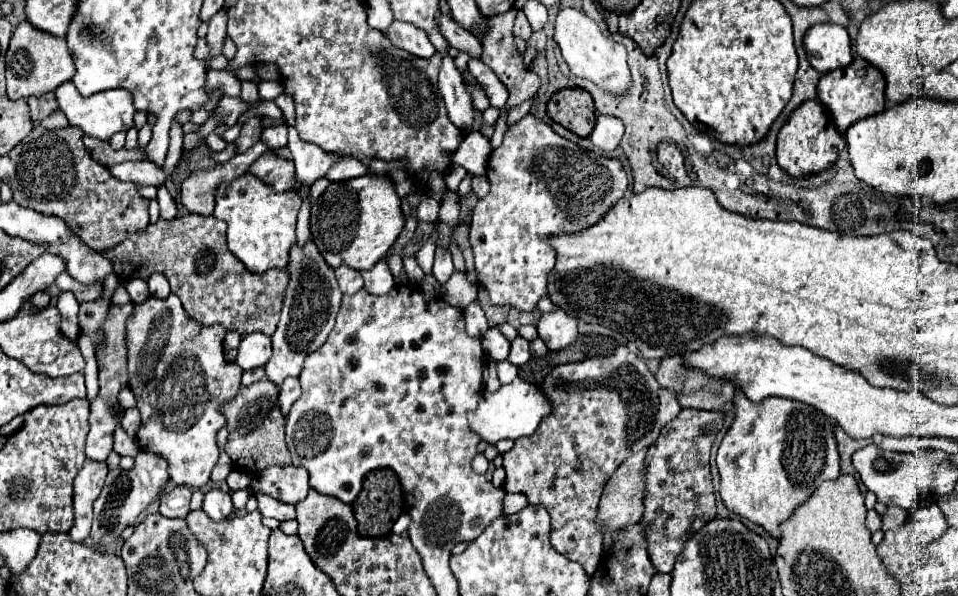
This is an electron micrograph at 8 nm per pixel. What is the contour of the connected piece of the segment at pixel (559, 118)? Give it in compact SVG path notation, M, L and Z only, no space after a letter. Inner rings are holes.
M585 89L555 91L547 103L547 115L579 137L587 137L595 127L593 97Z

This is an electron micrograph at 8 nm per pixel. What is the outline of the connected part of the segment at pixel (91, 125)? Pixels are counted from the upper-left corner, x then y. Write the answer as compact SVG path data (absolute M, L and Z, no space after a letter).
M71 81L59 85L55 89L57 103L61 111L67 115L69 123L79 127L81 131L97 137L97 139L111 139L117 131L127 131L133 127L133 115L135 115L135 105L131 105L131 93L127 89L111 89L111 91L101 91L91 97L83 97L77 93L75 85Z

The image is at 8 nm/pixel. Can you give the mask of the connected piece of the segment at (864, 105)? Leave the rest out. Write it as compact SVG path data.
M855 57L853 65L847 65L847 69L835 69L831 73L823 73L817 85L819 101L829 107L835 119L835 127L839 133L845 133L849 125L853 125L859 119L865 119L869 115L881 113L885 109L885 79L879 69L875 69L869 61L863 61Z

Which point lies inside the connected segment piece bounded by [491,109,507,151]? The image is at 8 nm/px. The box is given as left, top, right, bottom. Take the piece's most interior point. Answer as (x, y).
(500, 131)

